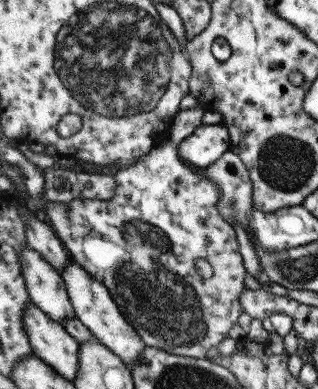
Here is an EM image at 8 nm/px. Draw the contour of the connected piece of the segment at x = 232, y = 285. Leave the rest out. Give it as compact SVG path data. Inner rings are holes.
M199 109L179 111L175 115L168 131L169 140L166 142L164 140L160 141L149 153L137 158L135 161L124 164L122 168L116 171L113 175L113 179L116 181L114 192L108 200L76 199L68 204L66 202L48 201L42 205L39 215L53 229L56 237L62 241L65 250L69 253L69 257L75 260L91 277L99 280L107 288L107 291L110 291L111 299L119 308L123 319L126 319L126 322L135 330L135 333L141 338L145 346L159 348L173 355L205 360L207 350L210 347L216 347L217 343L227 336L229 328L233 327L233 324L237 321L237 316L242 312L238 295L240 291L245 289L243 287L243 278L246 271L243 269L237 240L235 240L235 233L231 225L221 218L221 214L219 214L216 208L219 190L216 189L212 181L209 181L199 173L191 171L177 155L179 143L193 134L195 128L200 125L203 113L204 111L199 111ZM199 259L203 259L209 265L209 269L211 269L209 277L199 275L199 271L197 271L197 261Z

